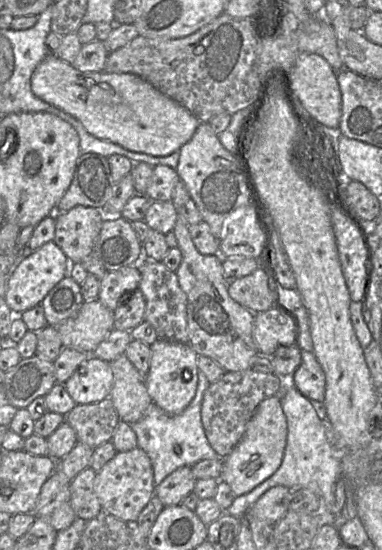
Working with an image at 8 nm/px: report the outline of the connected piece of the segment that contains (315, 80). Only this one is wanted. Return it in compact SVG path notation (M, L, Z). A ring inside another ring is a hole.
M301 52L289 73L291 85L301 107L318 123L329 129L337 129L341 113L341 91L337 81L338 72L320 55Z

